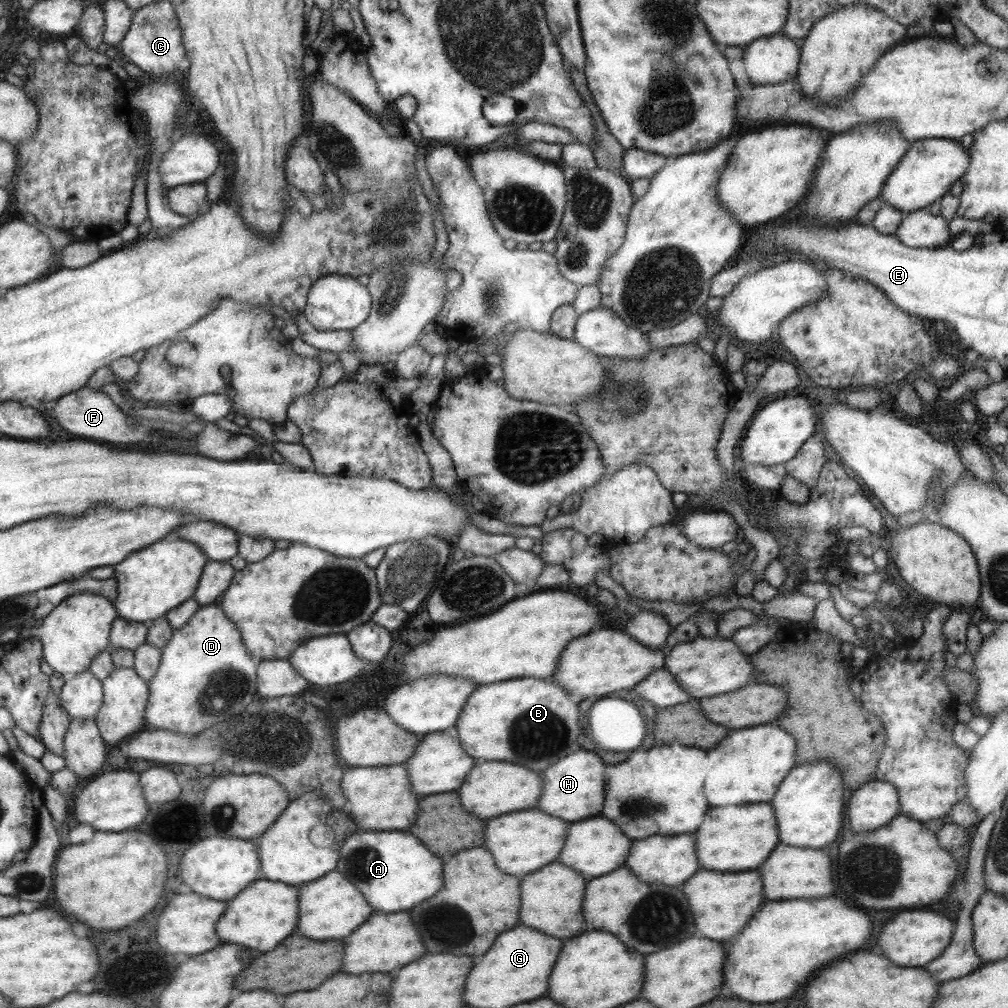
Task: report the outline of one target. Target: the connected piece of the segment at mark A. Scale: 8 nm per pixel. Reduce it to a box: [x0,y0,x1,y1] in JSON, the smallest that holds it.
[336,829,443,912]

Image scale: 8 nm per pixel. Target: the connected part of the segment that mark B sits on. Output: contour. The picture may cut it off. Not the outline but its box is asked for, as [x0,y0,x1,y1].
[452,677,577,770]

